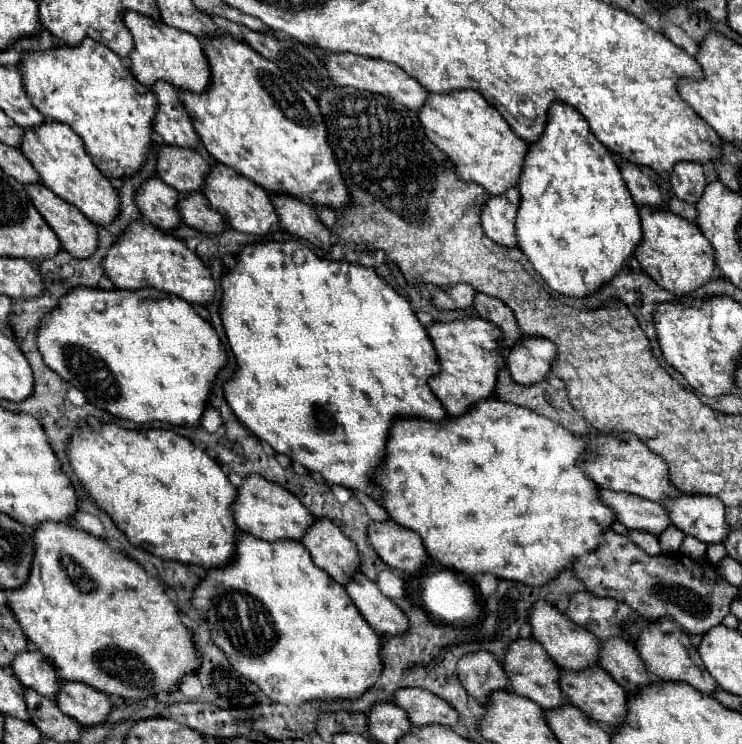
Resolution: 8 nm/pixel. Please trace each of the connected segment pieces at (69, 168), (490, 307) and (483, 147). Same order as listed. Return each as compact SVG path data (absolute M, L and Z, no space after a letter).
M47 121L37 129L27 129L21 143L21 151L41 175L41 183L61 199L81 209L89 221L93 221L95 225L109 225L117 219L121 201L113 183L101 175L101 171L87 155L81 137L69 125Z
M477 293L477 297L475 297L475 309L477 309L477 313L485 321L491 321L493 325L497 325L503 331L505 345L517 345L525 337L521 333L517 321L515 321L513 311L501 299Z
M431 93L425 107L419 111L419 117L427 137L449 155L449 159L457 165L457 175L463 181L483 185L489 195L501 195L501 191L517 187L529 145L511 131L509 123L491 103L485 101L485 97L481 97L481 93Z

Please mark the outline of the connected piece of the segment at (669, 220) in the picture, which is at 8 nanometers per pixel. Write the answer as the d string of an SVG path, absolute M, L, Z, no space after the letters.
M639 207L643 225L643 243L637 247L635 257L643 271L655 279L663 289L675 295L691 295L695 289L703 287L715 277L715 249L707 243L701 229L683 217L677 217L669 209L649 209Z

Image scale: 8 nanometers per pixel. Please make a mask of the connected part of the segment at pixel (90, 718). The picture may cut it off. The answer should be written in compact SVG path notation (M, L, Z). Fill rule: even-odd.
M65 681L57 695L59 709L83 727L103 725L113 709L111 699L85 683Z

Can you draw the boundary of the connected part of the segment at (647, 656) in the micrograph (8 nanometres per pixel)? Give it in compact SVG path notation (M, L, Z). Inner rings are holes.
M655 621L651 627L647 627L639 641L637 641L637 651L643 657L647 671L657 679L657 681L683 681L689 683L691 687L699 689L701 693L713 693L719 689L715 679L709 675L705 669L697 649L691 645L687 633L675 623L675 621Z

